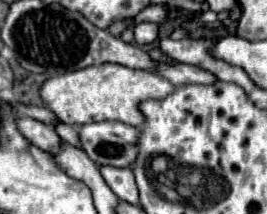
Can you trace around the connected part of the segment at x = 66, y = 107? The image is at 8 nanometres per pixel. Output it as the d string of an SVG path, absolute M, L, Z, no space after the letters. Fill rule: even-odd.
M102 63L86 69L78 69L66 75L58 75L48 79L40 95L48 109L52 109L62 123L66 125L84 125L92 121L108 121L116 119L126 125L140 127L142 125L142 113L138 111L138 105L146 99L164 99L166 95L174 93L174 85L168 79L162 79L162 75L144 71L144 69L130 69L118 63Z

